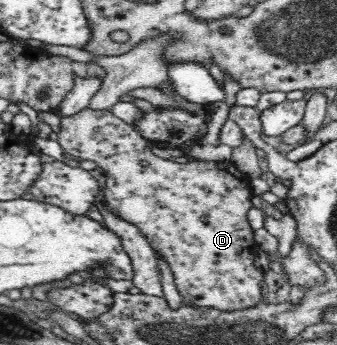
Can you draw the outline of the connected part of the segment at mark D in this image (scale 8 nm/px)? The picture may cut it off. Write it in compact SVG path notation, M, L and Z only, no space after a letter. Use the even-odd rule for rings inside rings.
M86 108L72 116L60 116L57 133L57 141L67 160L93 160L103 168L106 183L102 193L107 208L114 216L136 226L155 252L167 262L183 304L234 312L256 306L263 300L260 284L264 282L264 273L254 265L254 254L262 252L262 249L254 240L255 231L248 223L248 210L253 207L250 178L234 163L195 159L182 164L162 159L152 153L151 145L138 131L111 110Z

